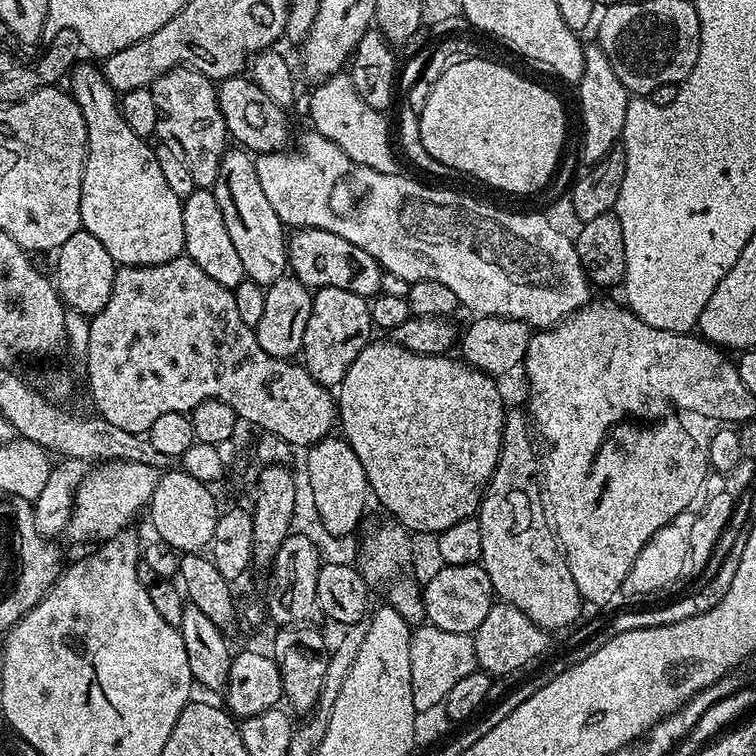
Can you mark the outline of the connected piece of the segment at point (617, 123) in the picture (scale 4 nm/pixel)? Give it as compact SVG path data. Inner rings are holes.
M591 43L584 44L584 69L578 85L580 120L584 123L584 145L580 148L580 156L588 166L595 166L617 147L626 122L626 106L630 94L626 86L622 86L618 74L614 74L614 66L610 66L610 58L606 58L599 43Z

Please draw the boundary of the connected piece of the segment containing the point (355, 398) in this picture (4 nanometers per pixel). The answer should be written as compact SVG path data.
M385 342L385 344L368 343L354 358L354 366L346 370L346 378L338 386L338 428L343 439L348 441L348 445L358 454L358 462L362 462L362 470L366 470L366 478L371 495L389 512L391 519L399 524L401 528L408 529L409 533L432 532L438 534L446 530L446 526L454 526L454 522L462 522L466 518L476 516L480 511L480 503L484 497L484 492L488 488L490 478L494 474L494 466L498 466L498 454L502 446L502 426L506 415L504 400L500 397L500 388L495 379L487 372L477 372L475 368L469 366L463 359L451 360L451 355L423 356L414 354L402 346Z

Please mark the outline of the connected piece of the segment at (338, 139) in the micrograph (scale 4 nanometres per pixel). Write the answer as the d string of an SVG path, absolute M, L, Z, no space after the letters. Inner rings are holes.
M341 70L335 76L321 80L315 85L312 97L308 100L308 112L312 115L311 127L321 132L334 146L338 146L350 159L366 166L370 170L378 170L382 174L394 174L398 171L394 150L394 140L388 137L388 124L384 112L366 106L366 102L356 93L351 75Z

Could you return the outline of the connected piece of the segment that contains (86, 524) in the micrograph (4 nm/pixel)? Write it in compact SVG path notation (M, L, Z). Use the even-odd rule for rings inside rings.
M109 461L95 468L98 469L94 471L91 469L85 475L83 482L76 488L76 503L72 507L71 518L68 520L66 529L67 536L69 535L76 542L92 541L90 542L92 544L103 542L125 531L131 525L129 523L136 514L139 511L141 513L152 500L161 473L154 466L135 463L134 461Z

